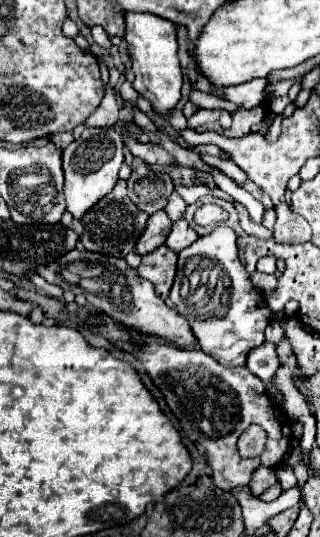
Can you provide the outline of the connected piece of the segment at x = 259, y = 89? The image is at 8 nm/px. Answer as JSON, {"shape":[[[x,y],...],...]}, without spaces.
{"shape":[[[265,78],[243,82],[239,86],[231,86],[231,88],[219,88],[217,84],[211,84],[211,88],[219,96],[223,96],[225,100],[231,100],[233,104],[243,104],[245,108],[253,108],[253,106],[257,106],[257,104],[263,102],[263,98],[265,98],[265,86],[267,86]]]}

